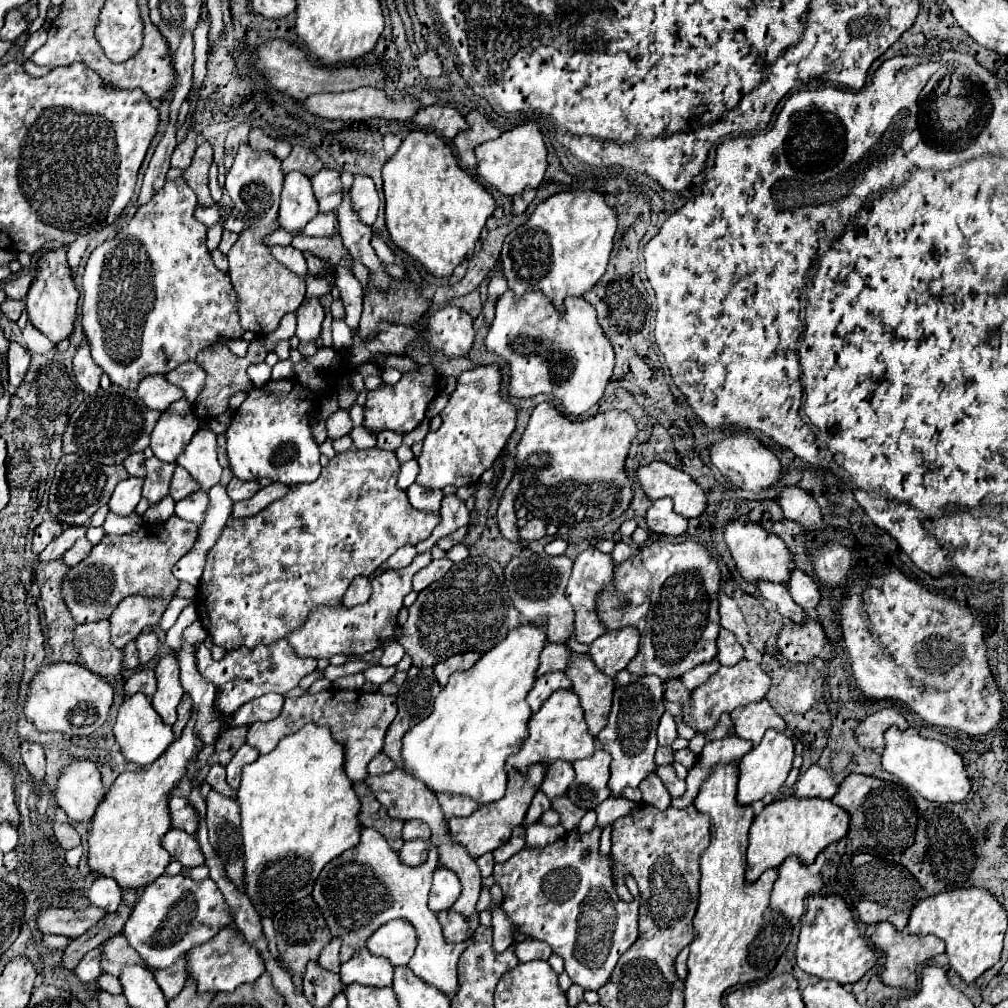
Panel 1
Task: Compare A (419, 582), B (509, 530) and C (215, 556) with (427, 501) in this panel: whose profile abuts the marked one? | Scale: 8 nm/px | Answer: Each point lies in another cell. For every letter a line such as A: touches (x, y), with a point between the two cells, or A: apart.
A: apart
B: apart
C: touches (416, 508)

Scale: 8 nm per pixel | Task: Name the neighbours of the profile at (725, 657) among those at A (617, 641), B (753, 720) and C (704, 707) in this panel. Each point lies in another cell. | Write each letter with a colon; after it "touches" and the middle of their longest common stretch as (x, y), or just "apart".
A: apart
B: apart
C: touches (732, 665)

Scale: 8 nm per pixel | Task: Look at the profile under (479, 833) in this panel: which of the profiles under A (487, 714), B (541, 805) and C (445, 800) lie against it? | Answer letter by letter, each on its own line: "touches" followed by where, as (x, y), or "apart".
A: touches (505, 790)
B: touches (528, 807)
C: touches (465, 816)

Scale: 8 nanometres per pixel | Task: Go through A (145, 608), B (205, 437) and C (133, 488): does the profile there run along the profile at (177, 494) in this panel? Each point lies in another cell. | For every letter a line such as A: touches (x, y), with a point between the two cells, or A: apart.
A: apart
B: touches (190, 475)
C: apart

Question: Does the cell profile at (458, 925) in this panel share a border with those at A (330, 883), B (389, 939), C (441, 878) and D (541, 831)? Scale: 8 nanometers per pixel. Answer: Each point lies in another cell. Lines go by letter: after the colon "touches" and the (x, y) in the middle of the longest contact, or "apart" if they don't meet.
A: touches (441, 929)
B: apart
C: touches (444, 909)
D: apart

